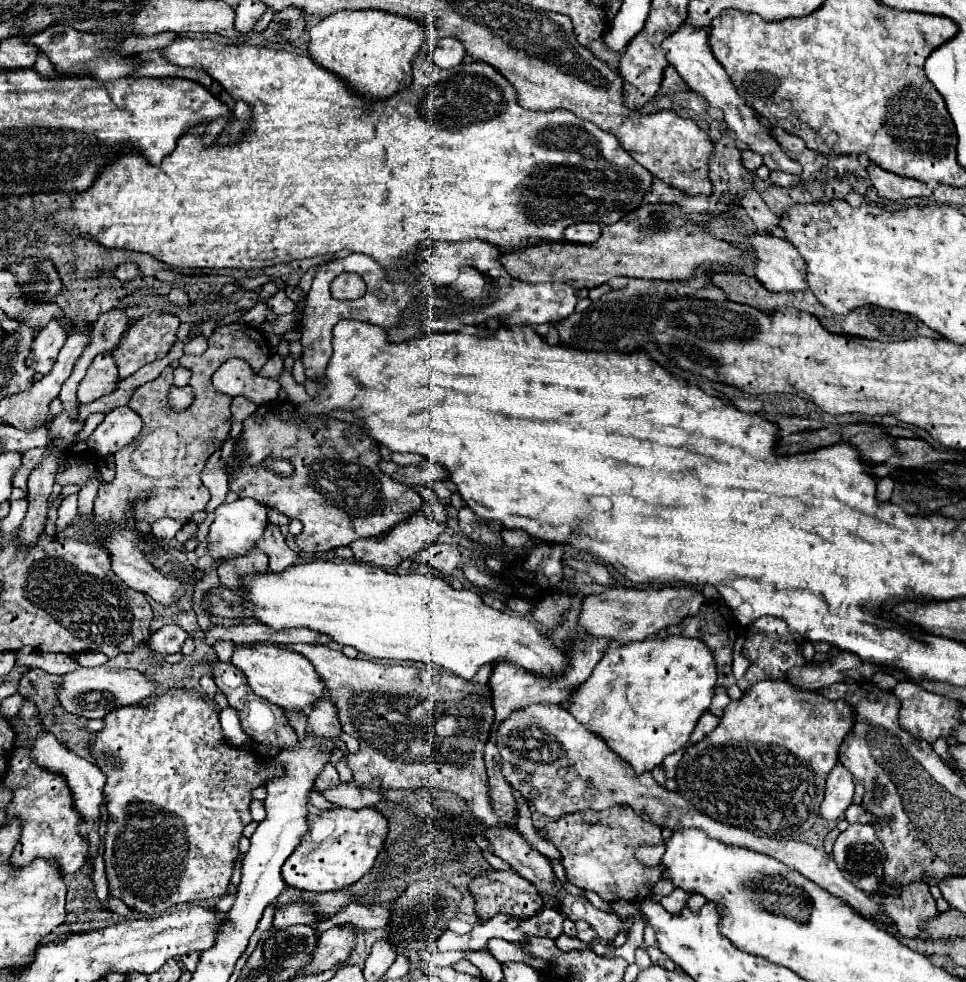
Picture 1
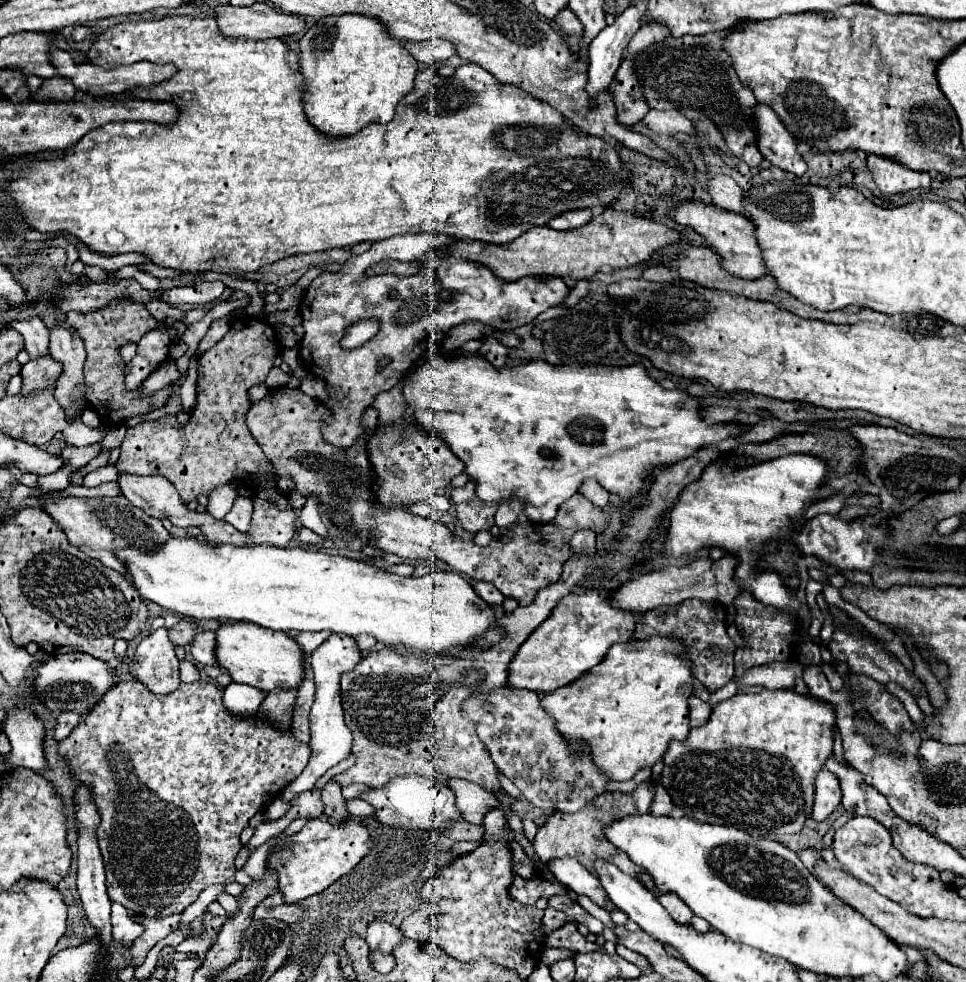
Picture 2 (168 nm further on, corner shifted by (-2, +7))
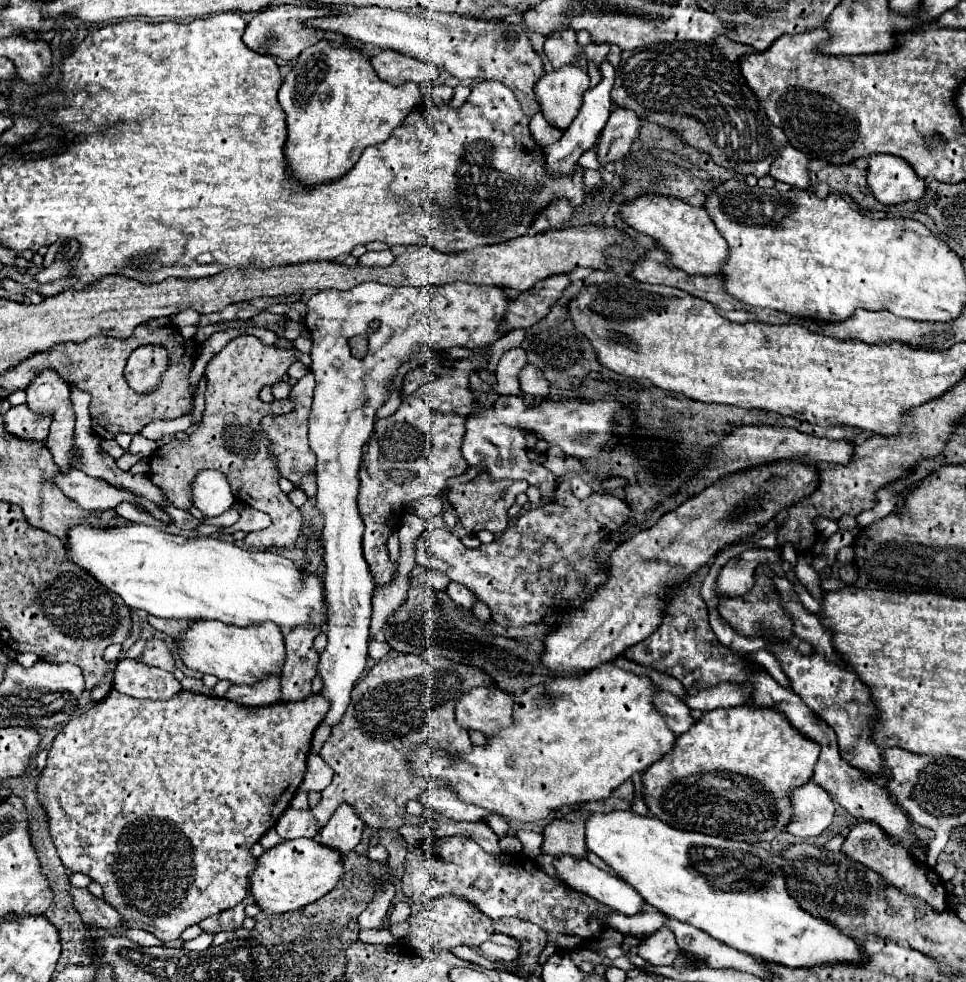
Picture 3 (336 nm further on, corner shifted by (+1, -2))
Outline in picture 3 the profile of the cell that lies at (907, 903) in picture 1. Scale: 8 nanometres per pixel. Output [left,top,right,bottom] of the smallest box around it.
[842,821,948,913]

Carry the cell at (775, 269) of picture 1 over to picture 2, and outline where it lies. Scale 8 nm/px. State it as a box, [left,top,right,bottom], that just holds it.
[667,200,767,280]

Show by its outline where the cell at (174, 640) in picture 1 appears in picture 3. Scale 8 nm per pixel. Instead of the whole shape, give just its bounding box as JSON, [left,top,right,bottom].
[112,659,182,699]

